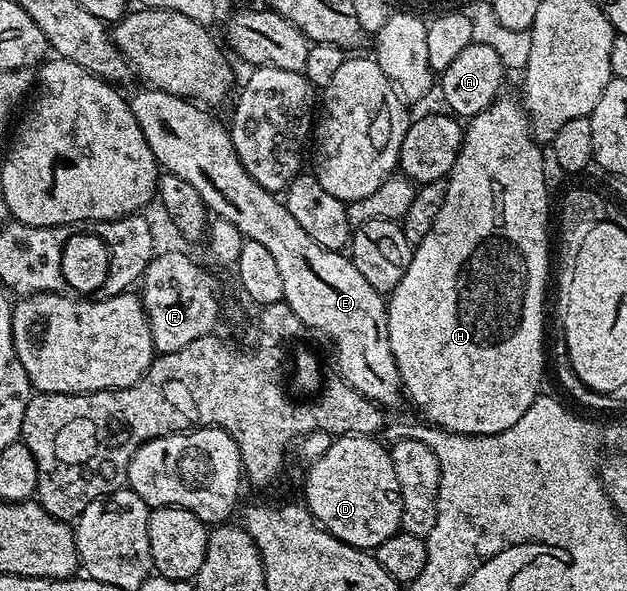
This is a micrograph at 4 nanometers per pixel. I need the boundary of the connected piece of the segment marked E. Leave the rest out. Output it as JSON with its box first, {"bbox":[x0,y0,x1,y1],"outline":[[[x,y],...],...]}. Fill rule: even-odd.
{"bbox":[129,86,404,410],"outline":[[[143,86],[140,92],[130,93],[129,103],[133,110],[133,118],[137,118],[137,124],[141,126],[141,132],[145,134],[145,140],[149,142],[149,150],[153,150],[153,158],[159,164],[164,173],[185,178],[197,194],[201,194],[204,208],[210,210],[218,219],[233,222],[237,226],[240,237],[261,242],[266,246],[269,254],[277,262],[281,273],[281,286],[283,298],[293,310],[293,314],[303,323],[304,329],[320,332],[331,339],[335,347],[334,371],[357,394],[369,398],[375,404],[390,410],[398,402],[399,396],[404,395],[403,379],[397,370],[397,362],[393,358],[393,346],[389,346],[389,330],[387,329],[387,300],[384,293],[373,290],[369,281],[361,275],[361,270],[353,266],[350,255],[342,251],[334,252],[325,246],[317,246],[305,230],[289,214],[286,203],[276,193],[265,190],[241,166],[241,158],[237,158],[237,150],[231,141],[231,133],[222,124],[210,116],[206,107],[190,100],[182,100],[168,92],[162,92],[159,88]]]}

